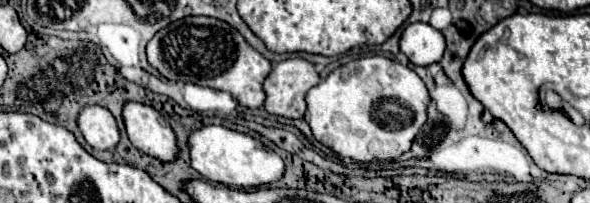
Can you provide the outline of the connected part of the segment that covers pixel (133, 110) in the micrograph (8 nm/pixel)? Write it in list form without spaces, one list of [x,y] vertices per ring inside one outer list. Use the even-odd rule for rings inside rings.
[[[125,101],[123,121],[133,147],[161,161],[177,157],[175,133],[157,109],[139,101]]]

